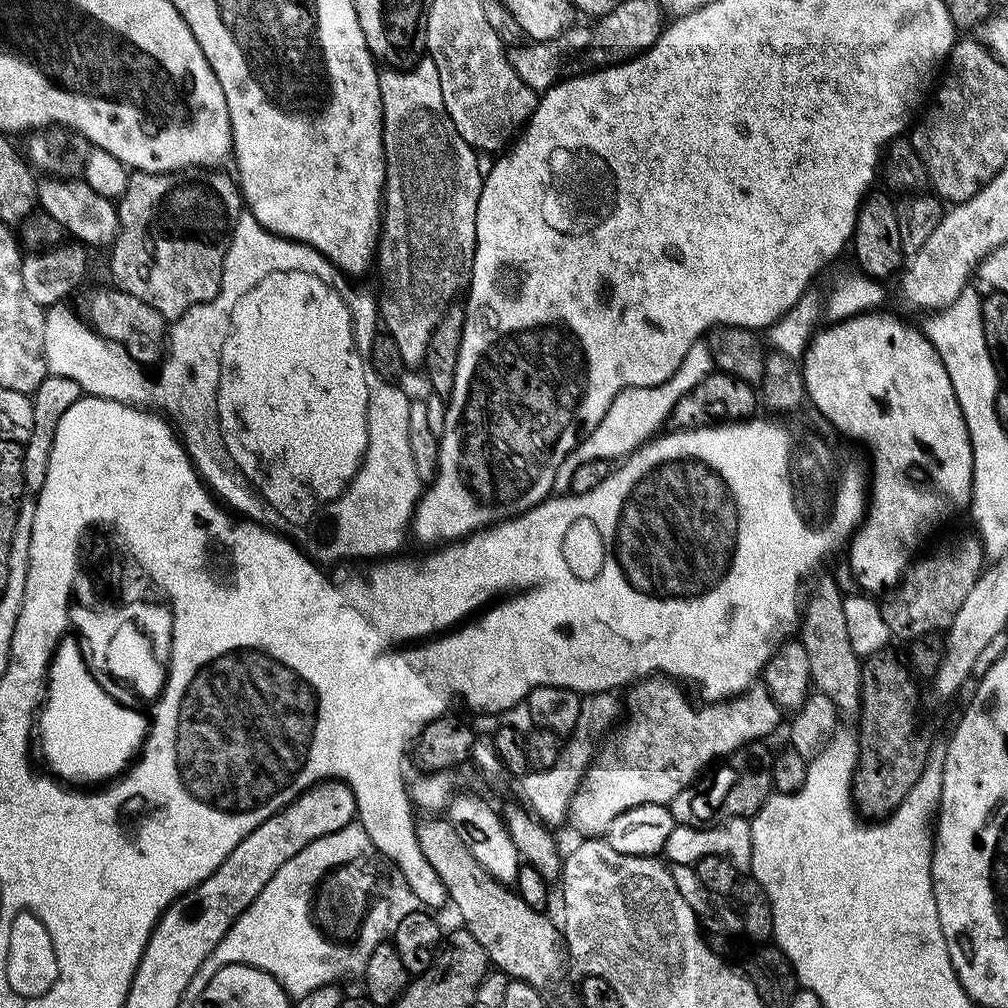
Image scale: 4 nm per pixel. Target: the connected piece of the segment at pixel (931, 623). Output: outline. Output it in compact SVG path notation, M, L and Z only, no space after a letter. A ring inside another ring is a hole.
M972 534L938 549L933 556L923 556L909 567L904 579L894 591L887 593L886 599L880 604L889 633L904 642L914 641L931 632L943 633L947 630L954 622L954 614L958 614L966 594L970 594L974 582L978 582L986 566L983 546Z

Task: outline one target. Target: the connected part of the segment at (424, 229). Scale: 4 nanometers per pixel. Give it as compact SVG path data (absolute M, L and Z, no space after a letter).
M421 58L412 68L390 68L385 67L378 78L378 90L380 91L380 105L384 115L384 198L382 201L382 215L380 218L380 238L378 251L374 257L375 267L380 267L380 294L379 319L382 321L382 328L387 335L394 338L394 342L401 351L405 367L419 367L423 361L425 352L429 346L430 334L434 334L434 326L447 314L448 309L461 299L462 293L472 281L472 263L476 253L476 215L478 214L478 198L482 194L484 176L480 172L480 164L476 149L469 146L458 134L450 114L446 114L446 102L442 102L442 82L438 78L438 66L434 66L431 58Z

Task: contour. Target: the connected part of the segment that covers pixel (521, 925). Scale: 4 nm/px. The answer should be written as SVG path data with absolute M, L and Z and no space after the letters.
M446 818L421 819L416 826L416 837L418 846L422 846L422 854L426 854L426 862L430 862L438 878L442 878L451 907L456 907L456 912L460 915L459 923L467 928L470 934L474 934L474 938L478 938L482 950L486 950L489 965L494 966L495 971L504 972L514 980L525 980L535 988L547 990L554 987L564 976L564 960L566 964L566 945L557 921L555 924L550 918L551 915L530 910L530 906L526 906L526 902L522 902L522 898L517 896L515 891L498 883L478 862L478 858L470 854L466 842L462 842L458 835L458 830L454 830L454 826Z

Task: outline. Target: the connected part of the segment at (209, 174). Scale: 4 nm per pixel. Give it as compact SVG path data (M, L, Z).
M210 168L183 172L133 171L118 201L120 230L110 246L112 257L108 260L108 268L112 271L111 283L154 307L168 322L217 296L222 286L222 266L229 237L242 211L240 189L237 181L229 176L224 170Z

